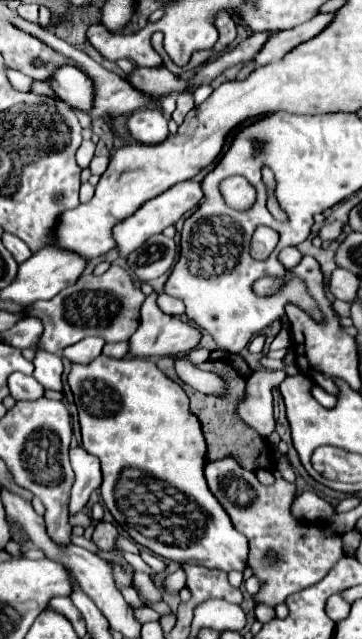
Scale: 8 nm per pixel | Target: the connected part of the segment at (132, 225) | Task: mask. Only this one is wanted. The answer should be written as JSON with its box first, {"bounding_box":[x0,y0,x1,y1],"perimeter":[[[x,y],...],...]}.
{"bounding_box":[113,180,203,260],"perimeter":[[[185,180],[185,182],[177,184],[177,186],[171,186],[165,194],[161,194],[161,196],[145,202],[145,204],[143,204],[141,208],[137,208],[129,218],[117,222],[117,226],[113,226],[113,240],[117,242],[119,258],[127,260],[127,256],[129,256],[133,250],[137,250],[139,246],[143,246],[143,242],[145,242],[147,238],[151,238],[151,236],[157,234],[157,232],[163,232],[167,226],[175,224],[185,212],[193,210],[193,208],[201,202],[201,198],[203,198],[201,186],[199,186],[197,182],[193,182],[193,180]]]}

